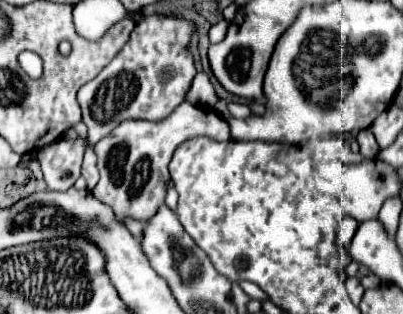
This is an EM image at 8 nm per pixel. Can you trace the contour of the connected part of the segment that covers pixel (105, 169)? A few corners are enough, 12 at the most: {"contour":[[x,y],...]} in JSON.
{"contour":[[181,102],[161,122],[121,122],[95,144],[91,190],[125,218],[165,204],[173,150],[229,140],[223,116]]}

